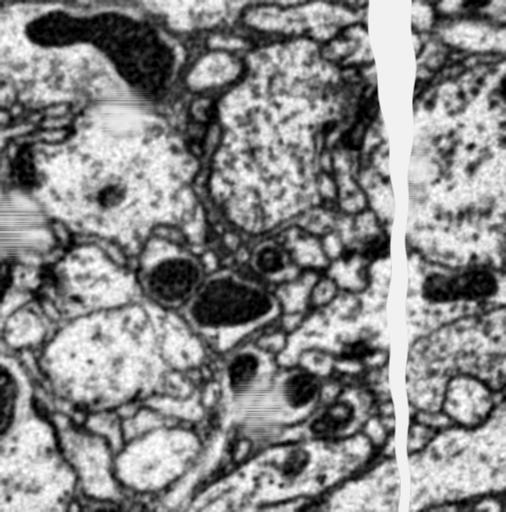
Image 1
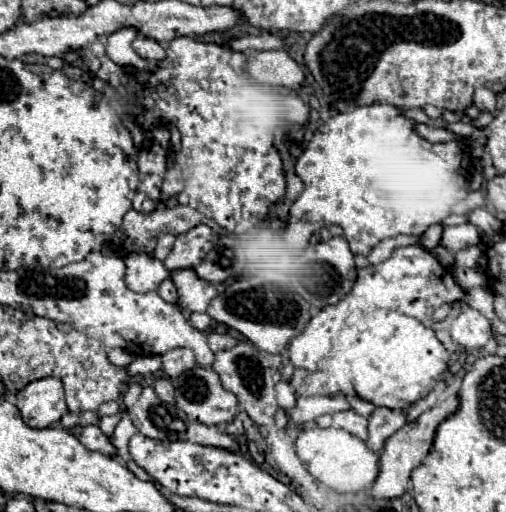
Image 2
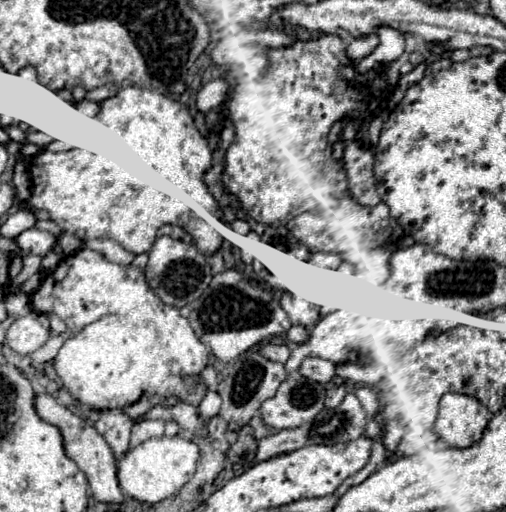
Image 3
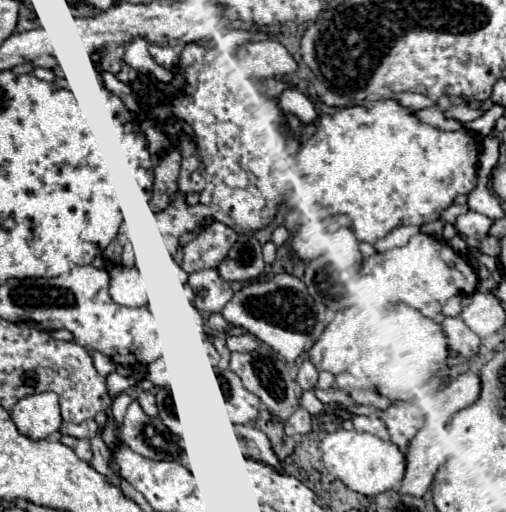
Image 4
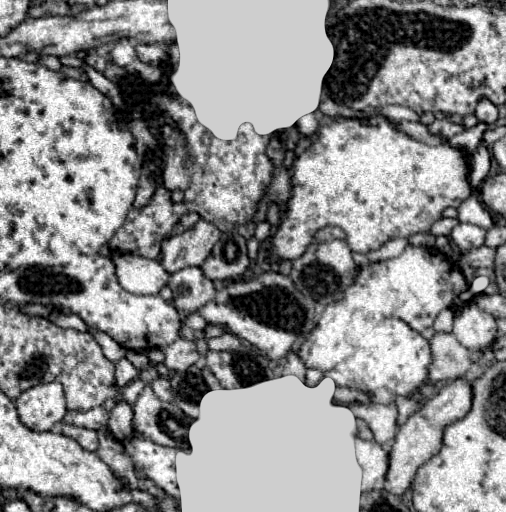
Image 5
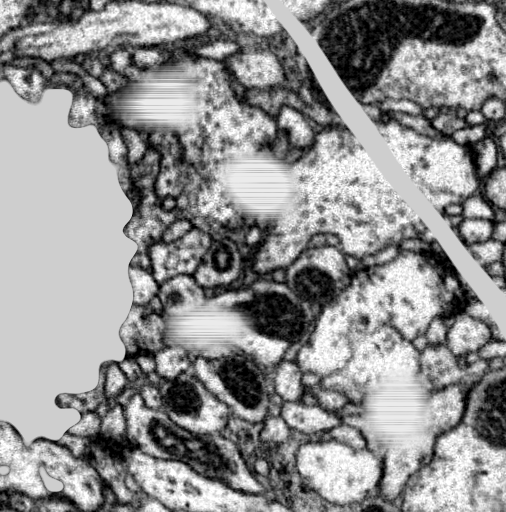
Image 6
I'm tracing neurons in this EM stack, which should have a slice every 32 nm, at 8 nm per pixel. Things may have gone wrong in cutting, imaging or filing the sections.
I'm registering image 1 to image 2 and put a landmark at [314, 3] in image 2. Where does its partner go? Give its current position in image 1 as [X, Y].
[177, 4]

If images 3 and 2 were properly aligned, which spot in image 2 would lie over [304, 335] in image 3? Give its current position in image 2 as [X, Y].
[191, 322]

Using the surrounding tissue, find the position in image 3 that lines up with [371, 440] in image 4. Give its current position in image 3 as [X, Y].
[145, 447]

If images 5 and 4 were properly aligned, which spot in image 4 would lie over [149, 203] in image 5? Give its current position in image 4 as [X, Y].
[165, 205]

